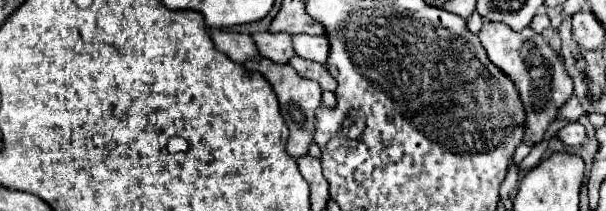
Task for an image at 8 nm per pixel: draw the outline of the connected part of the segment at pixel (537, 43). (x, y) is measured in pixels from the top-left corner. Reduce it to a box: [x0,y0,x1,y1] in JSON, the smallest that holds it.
[478,22,572,144]

